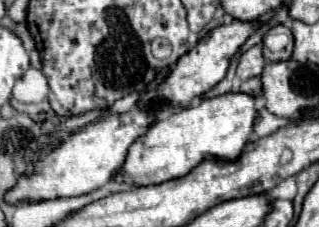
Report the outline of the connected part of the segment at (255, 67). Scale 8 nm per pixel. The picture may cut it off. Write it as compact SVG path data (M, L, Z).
M255 45L249 51L245 51L239 59L239 67L237 67L237 77L239 79L251 79L261 75L261 71L265 69L265 57L263 57L263 47Z

